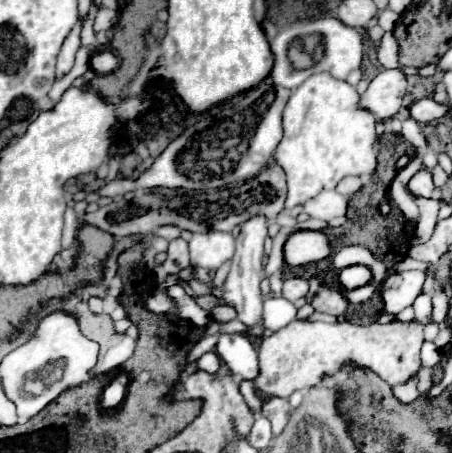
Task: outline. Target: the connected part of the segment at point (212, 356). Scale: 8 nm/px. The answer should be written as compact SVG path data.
M207 352L199 362L197 362L197 368L207 372L207 374L217 374L221 372L221 360L217 358L215 352Z

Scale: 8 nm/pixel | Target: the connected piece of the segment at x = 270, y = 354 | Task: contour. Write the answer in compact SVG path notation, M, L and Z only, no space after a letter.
M293 320L285 328L273 332L269 338L261 340L259 346L259 372L253 380L241 380L239 392L245 398L249 410L259 414L267 398L289 398L297 390L311 388L319 384L323 374L339 372L341 364L355 362L359 366L377 372L389 386L403 384L421 368L419 350L423 344L423 324L399 322L389 324L373 322L369 326L357 326L347 320L337 324L313 322L313 320Z

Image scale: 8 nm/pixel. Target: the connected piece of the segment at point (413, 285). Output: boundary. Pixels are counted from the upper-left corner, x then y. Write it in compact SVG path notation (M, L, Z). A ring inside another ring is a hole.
M423 270L389 274L381 284L381 298L385 302L385 310L391 314L399 314L403 308L411 306L423 288L423 282L425 282Z

